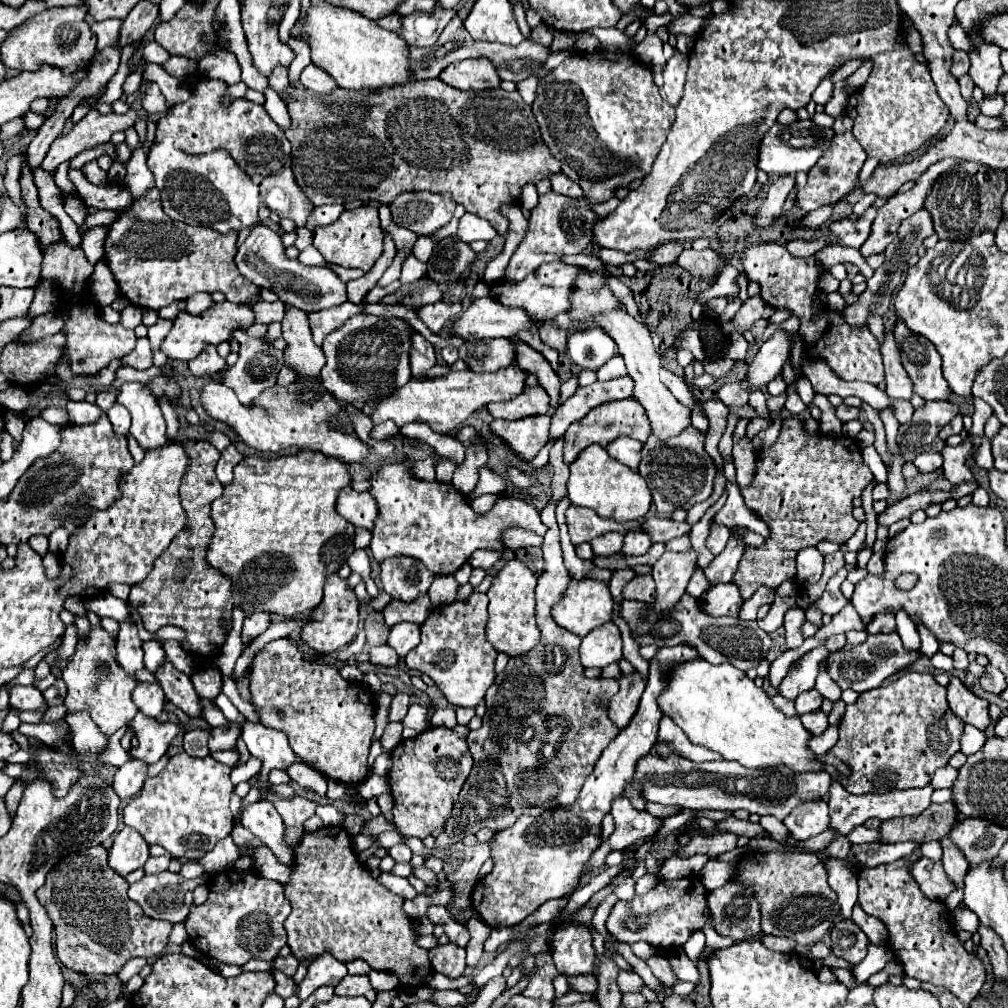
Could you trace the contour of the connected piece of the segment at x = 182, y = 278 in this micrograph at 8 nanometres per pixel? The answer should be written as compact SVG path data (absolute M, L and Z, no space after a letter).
M156 188L148 190L144 196L134 198L130 210L118 212L116 222L108 228L106 240L104 240L104 260L114 274L114 280L120 288L120 294L140 306L140 308L162 308L176 300L186 300L196 292L222 292L228 302L234 304L248 304L252 296L260 294L260 288L254 286L250 280L246 280L236 264L234 254L238 250L238 232L230 230L228 234L220 234L216 230L210 230L208 226L182 226L182 222L170 220L160 204L160 194Z

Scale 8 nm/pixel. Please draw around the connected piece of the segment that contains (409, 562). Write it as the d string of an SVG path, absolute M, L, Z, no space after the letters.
M410 556L386 558L380 568L384 592L402 602L412 602L420 594L426 594L434 580L434 574L420 560Z

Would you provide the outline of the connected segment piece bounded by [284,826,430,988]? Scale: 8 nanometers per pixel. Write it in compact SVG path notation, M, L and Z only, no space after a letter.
M324 826L312 834L304 832L300 844L292 850L292 880L284 888L292 912L284 926L294 956L308 960L328 952L340 962L362 958L374 970L394 972L402 988L422 986L422 978L430 972L428 950L414 944L412 920L402 912L404 900L372 880L368 870L356 860L350 834L342 826Z

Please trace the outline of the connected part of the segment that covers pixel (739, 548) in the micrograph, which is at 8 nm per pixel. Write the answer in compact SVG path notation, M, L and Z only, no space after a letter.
M730 536L726 548L722 554L718 554L702 572L710 580L710 584L720 584L720 582L730 582L734 576L734 570L738 568L738 562L742 558L746 544L738 536Z

